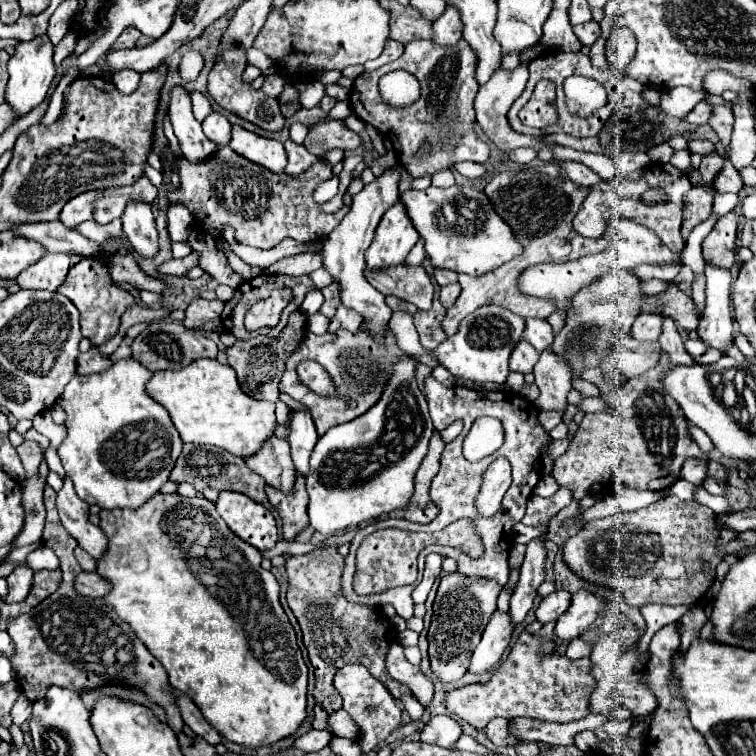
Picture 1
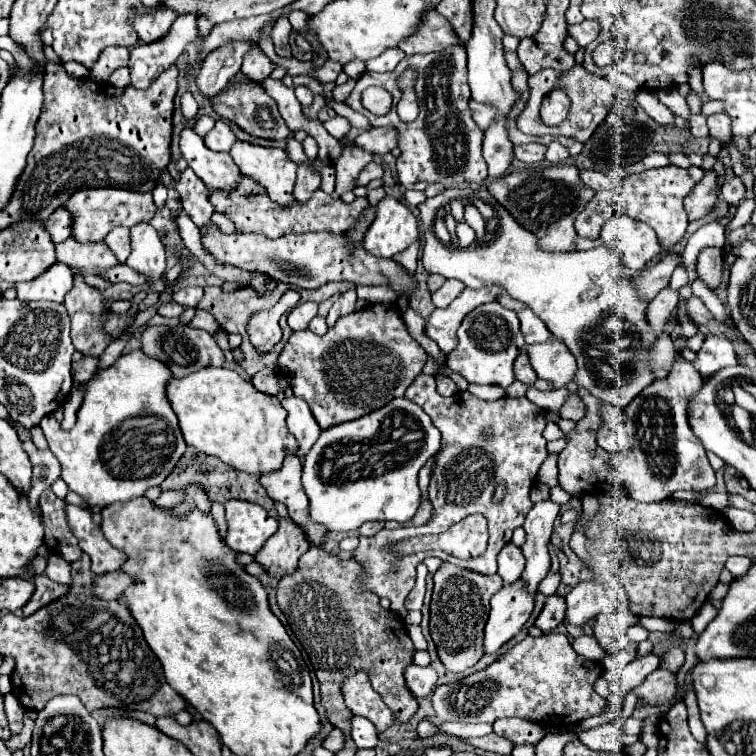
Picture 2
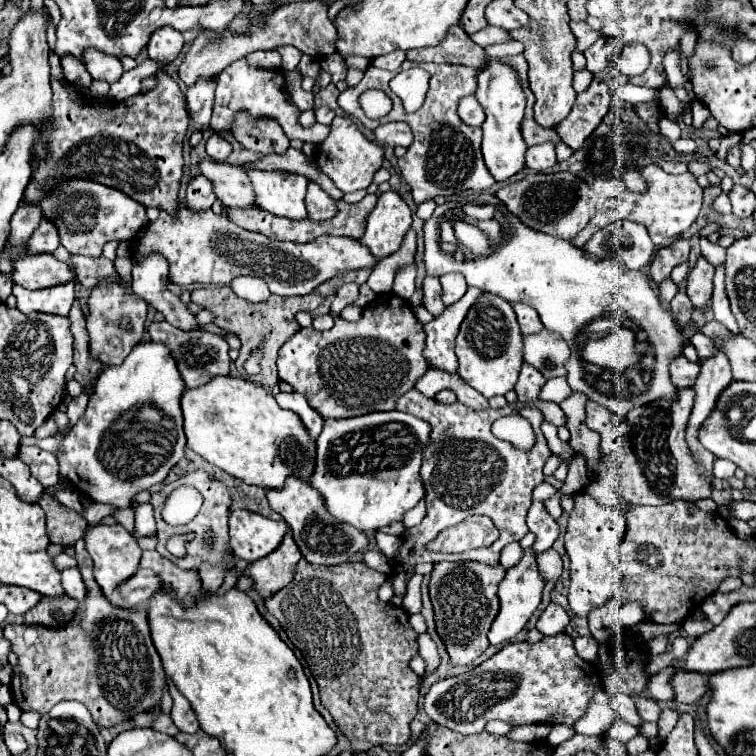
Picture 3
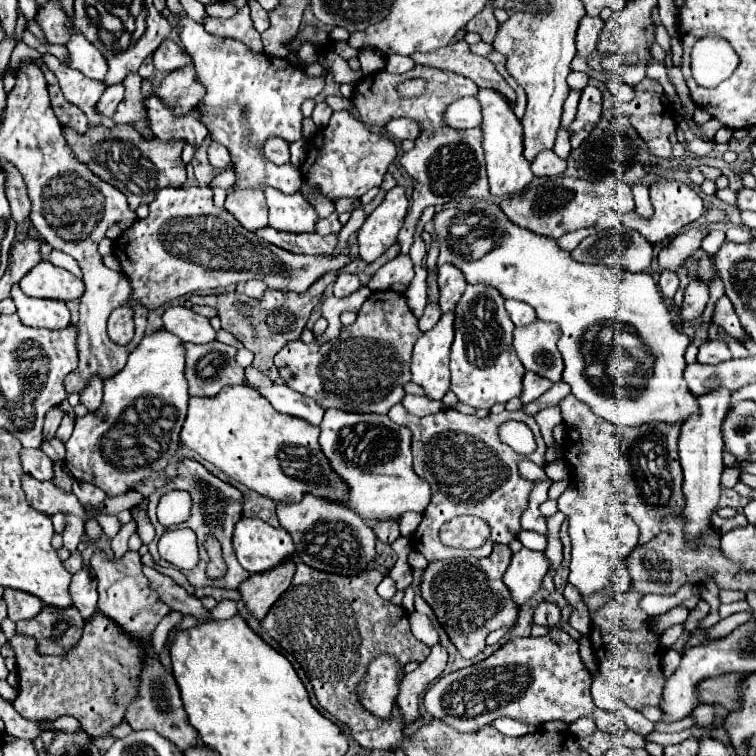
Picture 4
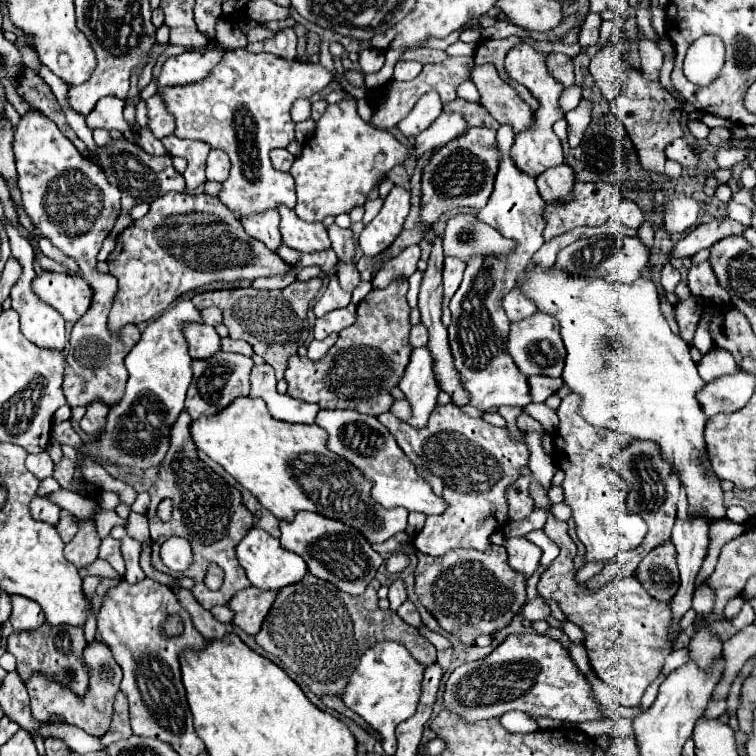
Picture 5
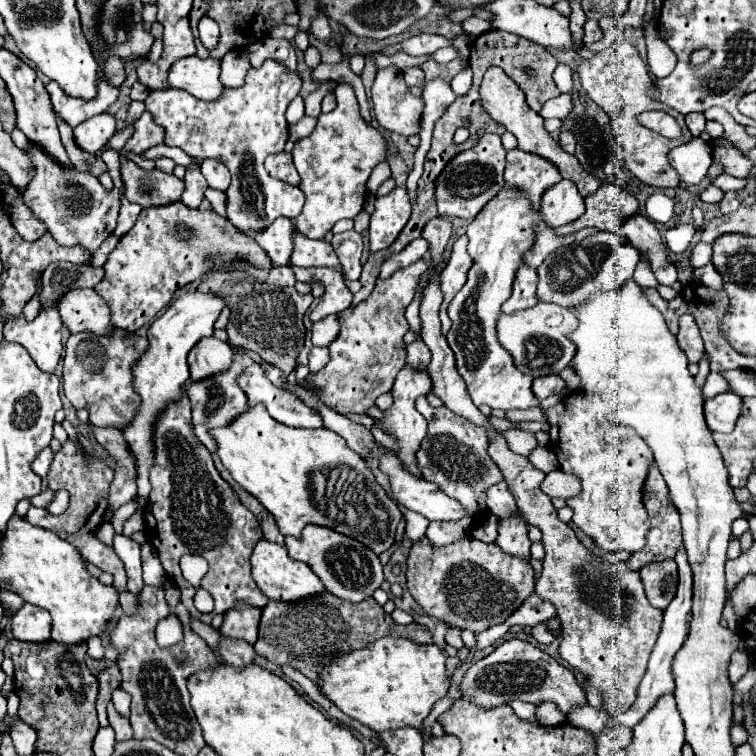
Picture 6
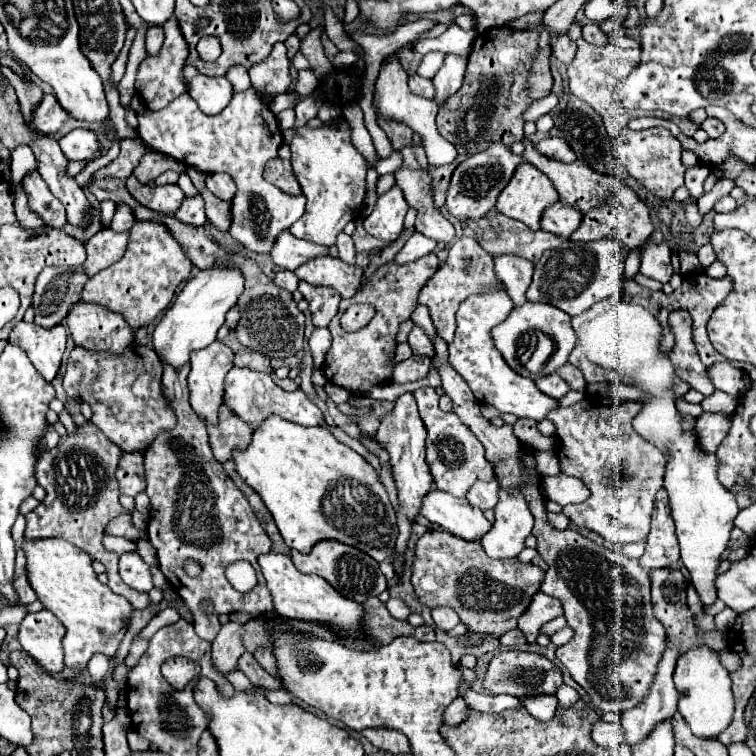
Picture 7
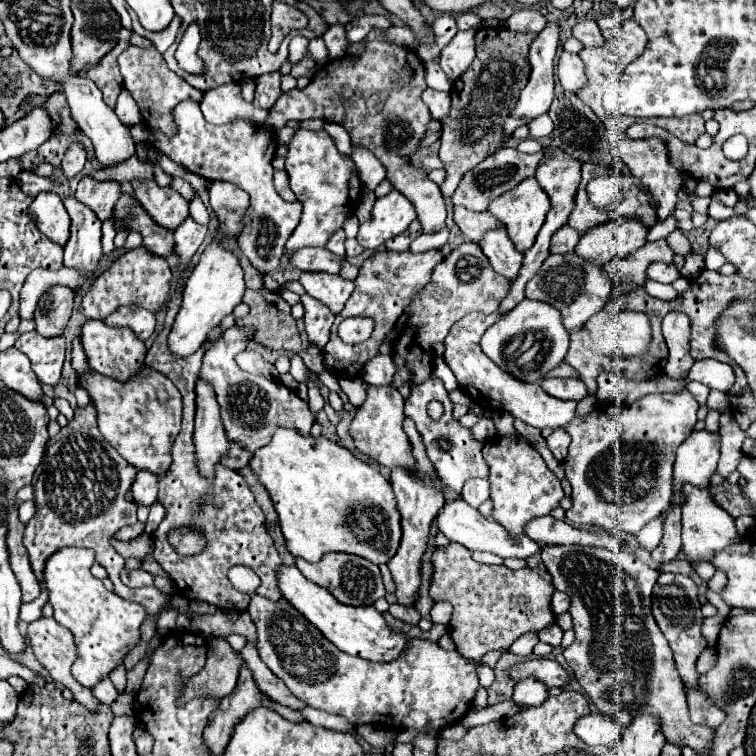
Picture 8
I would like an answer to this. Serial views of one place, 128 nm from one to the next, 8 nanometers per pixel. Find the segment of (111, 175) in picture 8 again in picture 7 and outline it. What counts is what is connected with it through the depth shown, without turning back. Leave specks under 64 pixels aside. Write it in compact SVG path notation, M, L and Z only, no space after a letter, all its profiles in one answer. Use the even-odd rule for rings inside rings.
M146 152L146 156L140 158L140 164L134 170L134 176L140 180L140 184L150 184L167 170L181 173L186 170L186 166L182 162L174 160L174 158L160 154L160 152Z

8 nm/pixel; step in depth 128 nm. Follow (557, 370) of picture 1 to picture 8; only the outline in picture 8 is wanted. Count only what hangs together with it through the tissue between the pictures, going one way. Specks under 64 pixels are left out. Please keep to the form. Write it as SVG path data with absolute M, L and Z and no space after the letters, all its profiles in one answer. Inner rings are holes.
M524 298L516 308L512 308L510 312L506 312L496 324L492 324L492 326L484 332L484 336L482 336L482 340L480 340L482 352L484 352L490 360L494 360L504 372L508 372L510 376L514 376L514 378L518 378L518 380L522 380L522 382L538 382L540 378L544 378L548 370L552 370L552 368L556 368L560 362L564 362L564 356L566 356L566 352L568 352L568 344L570 344L570 336L568 336L568 332L564 330L562 322L560 322L560 312L558 312L554 306L546 304L546 302L536 302L536 300L530 300L530 298ZM526 332L542 332L542 334L550 340L550 352L548 352L548 356L545 357L540 367L534 371L524 372L524 370L518 370L518 368L506 368L505 358L503 360L504 346L508 344L508 340L514 338L514 334L526 334Z

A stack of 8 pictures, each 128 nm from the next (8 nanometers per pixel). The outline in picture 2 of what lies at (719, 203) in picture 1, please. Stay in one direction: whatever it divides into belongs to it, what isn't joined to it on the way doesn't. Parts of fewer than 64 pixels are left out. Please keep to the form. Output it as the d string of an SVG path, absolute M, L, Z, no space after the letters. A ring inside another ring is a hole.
M710 222L702 228L698 228L690 238L688 238L688 246L686 250L682 252L682 266L688 266L688 264L694 264L698 252L702 248L708 248L708 246L724 246L724 228L716 222Z

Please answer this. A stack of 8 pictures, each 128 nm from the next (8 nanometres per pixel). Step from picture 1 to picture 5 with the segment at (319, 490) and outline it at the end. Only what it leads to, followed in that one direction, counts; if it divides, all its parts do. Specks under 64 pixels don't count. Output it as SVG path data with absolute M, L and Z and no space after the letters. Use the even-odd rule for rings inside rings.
M320 410L316 424L330 434L328 448L352 462L364 472L366 478L374 482L372 498L384 508L402 506L408 512L422 512L426 516L440 514L448 508L446 500L436 496L430 484L416 474L414 464L408 460L408 456L404 456L392 434L376 420L376 416L366 416L354 410Z

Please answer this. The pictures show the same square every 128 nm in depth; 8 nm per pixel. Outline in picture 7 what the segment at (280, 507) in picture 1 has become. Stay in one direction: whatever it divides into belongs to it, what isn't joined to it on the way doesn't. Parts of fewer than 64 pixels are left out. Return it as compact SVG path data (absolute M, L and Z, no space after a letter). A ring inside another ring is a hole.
M230 620L220 628L220 634L212 642L212 664L224 676L238 670L238 658L246 652L240 634L242 624Z

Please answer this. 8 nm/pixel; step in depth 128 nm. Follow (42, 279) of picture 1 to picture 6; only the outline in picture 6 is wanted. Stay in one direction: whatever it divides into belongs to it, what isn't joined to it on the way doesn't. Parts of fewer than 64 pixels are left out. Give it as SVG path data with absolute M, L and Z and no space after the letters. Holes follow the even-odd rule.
M48 308L38 314L34 322L26 322L22 316L6 322L4 338L8 342L22 344L28 354L32 356L34 364L42 370L52 374L60 354L62 354L62 320L56 308Z

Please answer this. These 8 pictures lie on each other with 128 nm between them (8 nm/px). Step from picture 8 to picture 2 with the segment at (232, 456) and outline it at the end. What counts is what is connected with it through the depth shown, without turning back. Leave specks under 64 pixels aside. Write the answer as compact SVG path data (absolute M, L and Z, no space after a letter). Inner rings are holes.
M148 326L142 334L142 350L148 356L154 356L158 360L162 360L176 378L184 378L200 368L206 366L222 366L224 364L224 352L220 350L220 346L216 344L214 336L198 330L198 328L190 328L190 326Z

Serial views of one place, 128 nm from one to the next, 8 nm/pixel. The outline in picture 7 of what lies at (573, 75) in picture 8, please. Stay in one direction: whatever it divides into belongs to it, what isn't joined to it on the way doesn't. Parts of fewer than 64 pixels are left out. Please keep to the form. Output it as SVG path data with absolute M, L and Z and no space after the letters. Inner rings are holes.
M558 36L558 38L554 40L552 48L554 48L554 56L556 56L560 62L564 62L566 66L568 66L568 64L574 60L574 56L576 56L576 44L574 44L568 36Z

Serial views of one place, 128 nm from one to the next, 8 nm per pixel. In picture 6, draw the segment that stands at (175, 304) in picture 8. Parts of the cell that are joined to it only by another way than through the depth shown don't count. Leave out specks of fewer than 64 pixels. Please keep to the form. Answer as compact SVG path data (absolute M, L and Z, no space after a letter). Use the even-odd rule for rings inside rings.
M186 388L174 404L168 404L160 412L160 420L154 424L154 464L150 468L150 500L144 510L146 536L158 558L170 576L170 580L180 588L180 602L188 608L192 618L210 624L214 614L226 614L228 610L244 604L252 608L264 608L268 598L260 592L250 574L250 554L258 540L262 540L262 528L256 516L244 508L230 488L230 484L218 474L210 452L200 444L198 436L192 432L192 412ZM182 554L198 554L208 560L210 570L200 582L216 602L212 614L200 614L194 608L196 588L182 578L178 560Z

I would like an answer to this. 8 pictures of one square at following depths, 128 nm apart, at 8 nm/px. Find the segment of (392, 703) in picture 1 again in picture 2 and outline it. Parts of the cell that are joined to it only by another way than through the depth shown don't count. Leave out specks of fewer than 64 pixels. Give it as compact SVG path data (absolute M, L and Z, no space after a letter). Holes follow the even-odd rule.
M356 672L354 676L346 678L342 690L344 690L346 706L356 716L364 716L370 722L374 722L378 732L384 732L386 728L390 728L394 724L392 712L382 702L380 694L374 692L374 688L370 686L370 680L368 680L366 672Z

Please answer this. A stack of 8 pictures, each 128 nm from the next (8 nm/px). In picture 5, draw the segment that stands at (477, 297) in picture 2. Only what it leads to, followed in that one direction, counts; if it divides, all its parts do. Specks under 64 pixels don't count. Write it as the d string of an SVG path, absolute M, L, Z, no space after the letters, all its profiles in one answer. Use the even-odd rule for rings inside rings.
M416 348L410 356L410 364L404 370L404 376L400 378L400 390L406 398L406 402L412 406L412 414L406 420L414 428L424 428L428 424L428 416L432 408L436 406L436 396L440 392L438 382L434 378L434 360L430 356L430 350Z

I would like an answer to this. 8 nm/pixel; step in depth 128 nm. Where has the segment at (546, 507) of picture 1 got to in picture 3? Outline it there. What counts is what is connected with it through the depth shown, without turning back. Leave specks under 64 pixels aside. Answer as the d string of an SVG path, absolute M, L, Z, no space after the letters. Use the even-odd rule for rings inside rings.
M538 500L532 502L532 506L528 510L528 516L526 516L526 524L528 524L528 530L532 534L536 534L536 542L532 546L532 550L536 554L548 550L560 534L556 520L546 512L544 504L538 502Z

